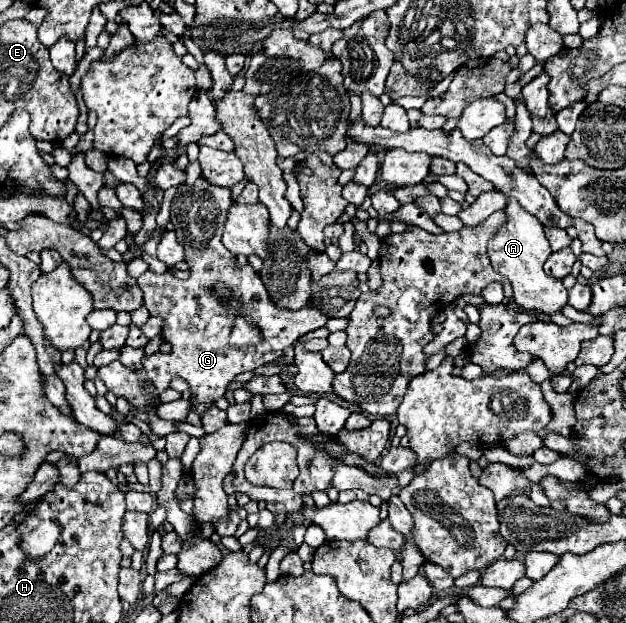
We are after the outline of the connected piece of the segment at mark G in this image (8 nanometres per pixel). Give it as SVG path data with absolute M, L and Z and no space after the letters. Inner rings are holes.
M198 177L194 185L180 185L172 199L170 223L178 233L178 241L184 245L184 261L190 265L190 277L180 281L168 271L164 275L146 271L136 279L144 293L146 309L152 317L160 317L164 321L162 337L172 345L172 353L144 357L140 371L128 369L120 361L98 367L98 377L104 381L108 391L116 397L124 397L132 409L161 405L160 394L170 386L174 377L180 377L190 383L190 391L196 395L192 399L192 409L202 415L214 399L224 395L228 383L236 375L254 371L266 363L274 363L298 337L324 327L328 321L328 317L312 307L300 311L276 307L258 273L250 265L236 265L236 257L230 255L230 251L220 243L230 205L230 189L210 185L204 177ZM238 309L246 309L246 317L262 329L262 345L247 346L245 349L230 345L230 329L234 327L234 313L238 313ZM144 383L154 385L152 399L156 401L146 401Z

